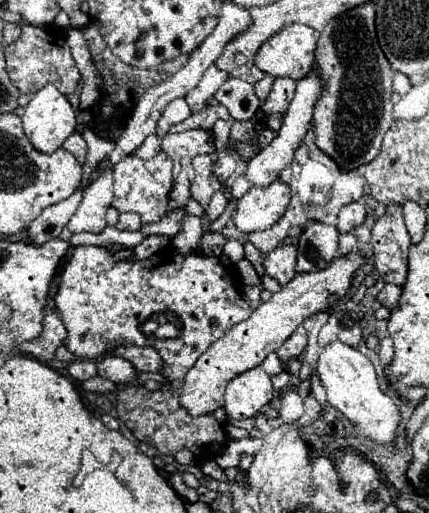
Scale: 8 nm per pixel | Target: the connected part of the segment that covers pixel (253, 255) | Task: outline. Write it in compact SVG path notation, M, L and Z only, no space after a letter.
M247 242L244 245L244 249L245 258L253 264L258 276L262 278L265 274L265 269L263 266L263 258L260 252L256 250L256 248L250 242Z

